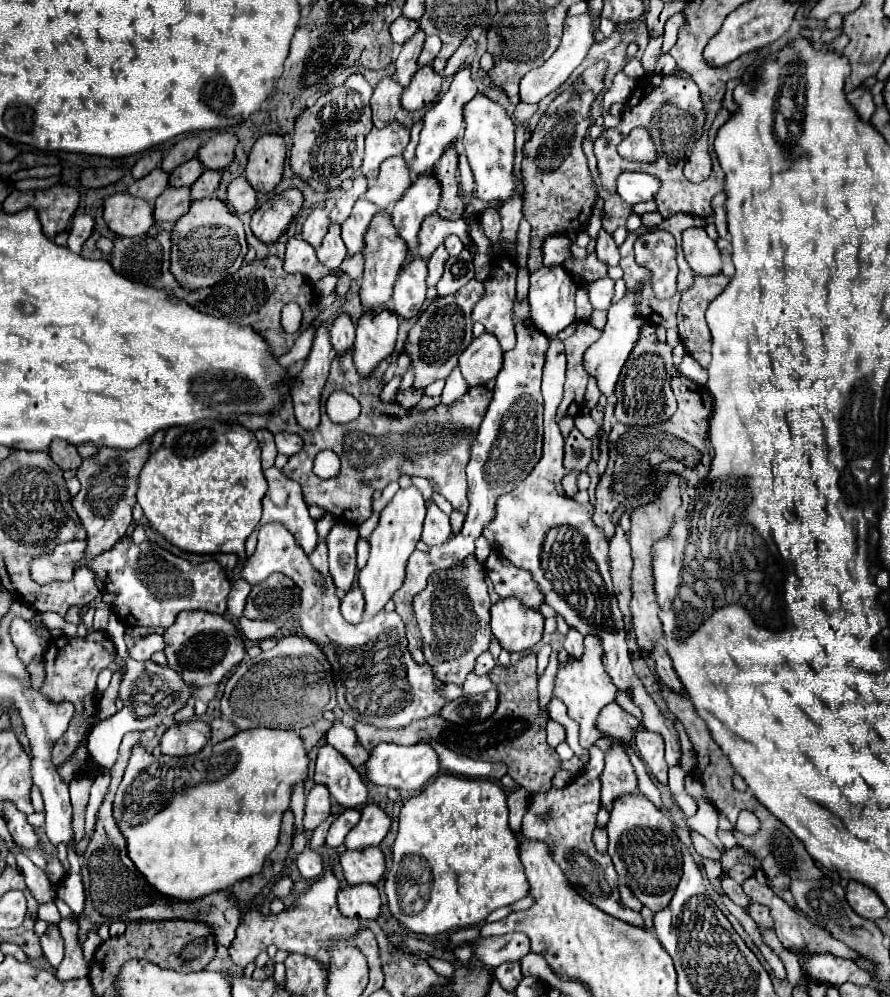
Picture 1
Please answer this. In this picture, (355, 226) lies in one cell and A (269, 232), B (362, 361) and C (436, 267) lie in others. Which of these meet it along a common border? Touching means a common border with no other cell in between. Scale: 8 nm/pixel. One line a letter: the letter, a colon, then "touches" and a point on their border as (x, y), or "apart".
A: apart
B: apart
C: apart

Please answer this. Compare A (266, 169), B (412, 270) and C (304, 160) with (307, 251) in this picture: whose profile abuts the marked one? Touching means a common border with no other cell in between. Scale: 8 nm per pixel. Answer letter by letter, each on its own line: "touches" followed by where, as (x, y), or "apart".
A: apart
B: apart
C: apart

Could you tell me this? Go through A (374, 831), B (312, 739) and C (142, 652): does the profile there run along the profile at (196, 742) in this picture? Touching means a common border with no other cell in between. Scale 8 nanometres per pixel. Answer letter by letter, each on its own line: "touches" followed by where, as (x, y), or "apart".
A: apart
B: apart
C: apart

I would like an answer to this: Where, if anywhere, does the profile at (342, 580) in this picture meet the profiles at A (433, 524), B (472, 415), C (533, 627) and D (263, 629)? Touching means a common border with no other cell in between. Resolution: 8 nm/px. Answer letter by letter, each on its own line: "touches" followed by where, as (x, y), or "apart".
A: apart
B: touches (347, 522)
C: apart
D: apart

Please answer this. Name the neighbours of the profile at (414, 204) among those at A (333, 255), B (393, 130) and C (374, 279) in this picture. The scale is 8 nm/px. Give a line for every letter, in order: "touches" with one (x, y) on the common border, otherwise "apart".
A: apart
B: apart
C: touches (400, 238)

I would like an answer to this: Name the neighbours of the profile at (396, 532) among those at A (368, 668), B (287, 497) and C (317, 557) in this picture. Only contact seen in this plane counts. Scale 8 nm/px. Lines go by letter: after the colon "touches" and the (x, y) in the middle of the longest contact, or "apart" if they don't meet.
A: touches (374, 615)
B: apart
C: apart

